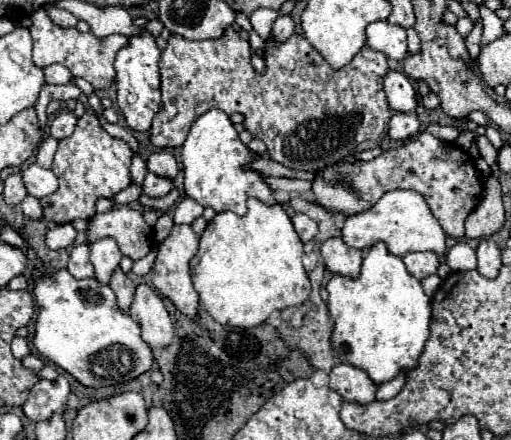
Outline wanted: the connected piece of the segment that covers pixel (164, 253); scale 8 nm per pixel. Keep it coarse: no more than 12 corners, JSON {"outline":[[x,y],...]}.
{"outline":[[173,226],[159,244],[153,286],[191,320],[199,294],[189,262],[199,250],[193,228]]}

